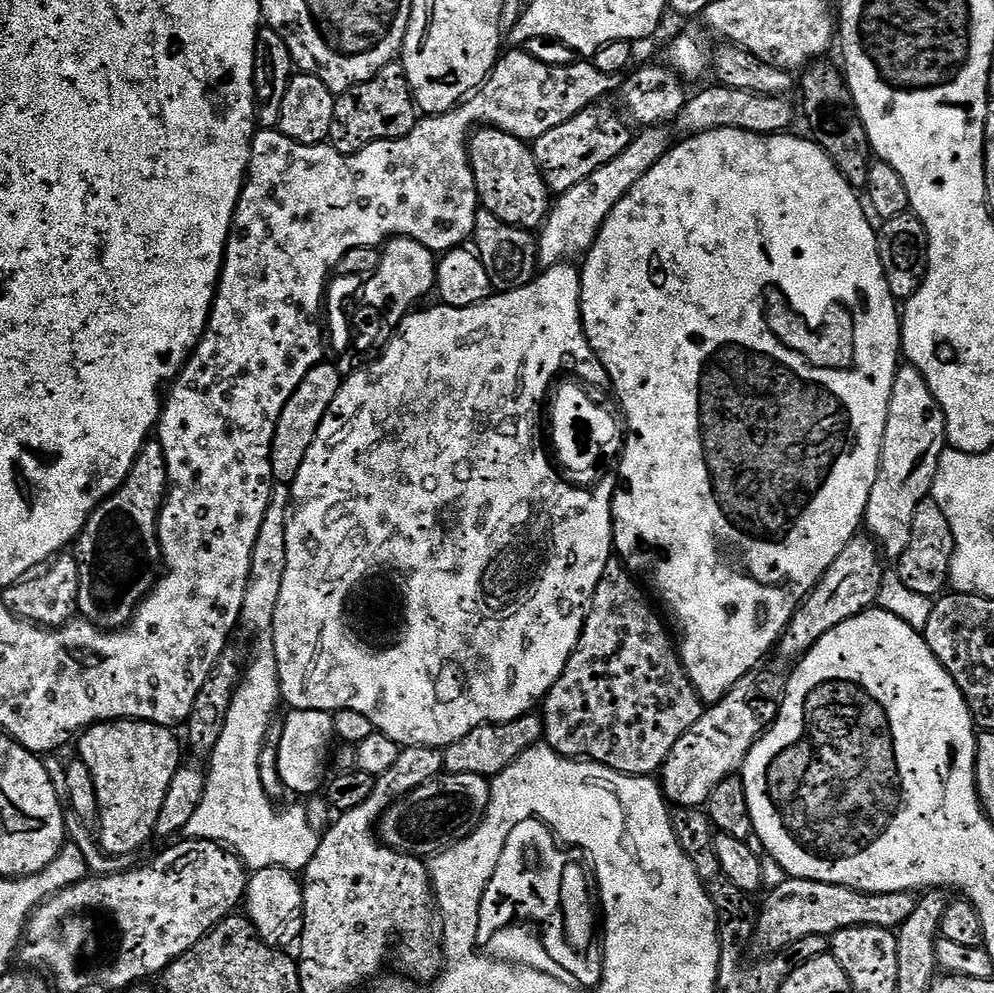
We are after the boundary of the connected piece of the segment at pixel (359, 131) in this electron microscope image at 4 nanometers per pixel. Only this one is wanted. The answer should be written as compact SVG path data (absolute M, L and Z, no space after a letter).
M385 71L374 79L367 80L365 84L358 84L348 92L336 96L330 144L344 156L361 152L366 145L379 140L397 140L408 136L410 130L416 128L418 109L412 99L412 88L403 74L392 71Z

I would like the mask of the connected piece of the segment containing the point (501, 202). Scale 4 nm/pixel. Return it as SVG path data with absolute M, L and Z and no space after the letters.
M484 126L471 133L468 159L472 162L476 193L480 195L483 211L486 210L490 215L497 216L504 226L536 230L543 225L550 211L550 193L536 164L536 157L533 156L531 147L525 141L519 140L516 136L509 136L498 128Z

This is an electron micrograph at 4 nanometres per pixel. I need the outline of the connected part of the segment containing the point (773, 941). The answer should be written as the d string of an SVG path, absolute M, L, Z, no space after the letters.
M784 878L784 881L769 894L764 909L759 909L754 936L758 944L760 940L762 947L769 948L772 954L777 954L808 935L831 938L835 932L847 928L896 930L906 922L906 918L910 918L910 914L914 914L916 901L917 897L911 892L875 896L837 884Z

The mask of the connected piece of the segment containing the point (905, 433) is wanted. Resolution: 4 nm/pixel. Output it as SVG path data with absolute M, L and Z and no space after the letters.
M904 366L897 371L888 403L888 421L884 431L884 449L880 455L878 478L870 490L864 511L864 524L877 549L892 562L910 546L914 514L931 493L938 458L944 453L944 415L917 368Z

